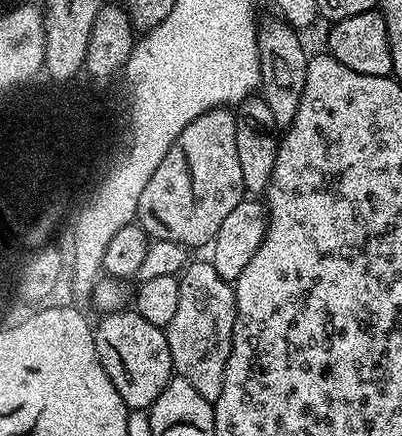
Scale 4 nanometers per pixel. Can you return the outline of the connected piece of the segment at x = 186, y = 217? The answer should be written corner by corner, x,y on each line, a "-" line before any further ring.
215,107
212,111
202,113
202,117
190,121
190,125
186,125
186,129
182,129
182,133
178,133
174,145
170,145
170,153
166,153
166,157
162,157
162,165
158,165
154,169
154,175
150,177
150,181
146,181
146,189
142,189
142,197
138,197
136,219
142,230
144,230
149,237
152,239
161,239
162,241
174,241
178,245
189,249
195,249
195,247
207,248
209,244
211,244
212,239
218,233
218,229
222,225
222,221
246,197
246,192
242,185
242,168
238,161
238,144
234,142
235,136
236,117
228,107

